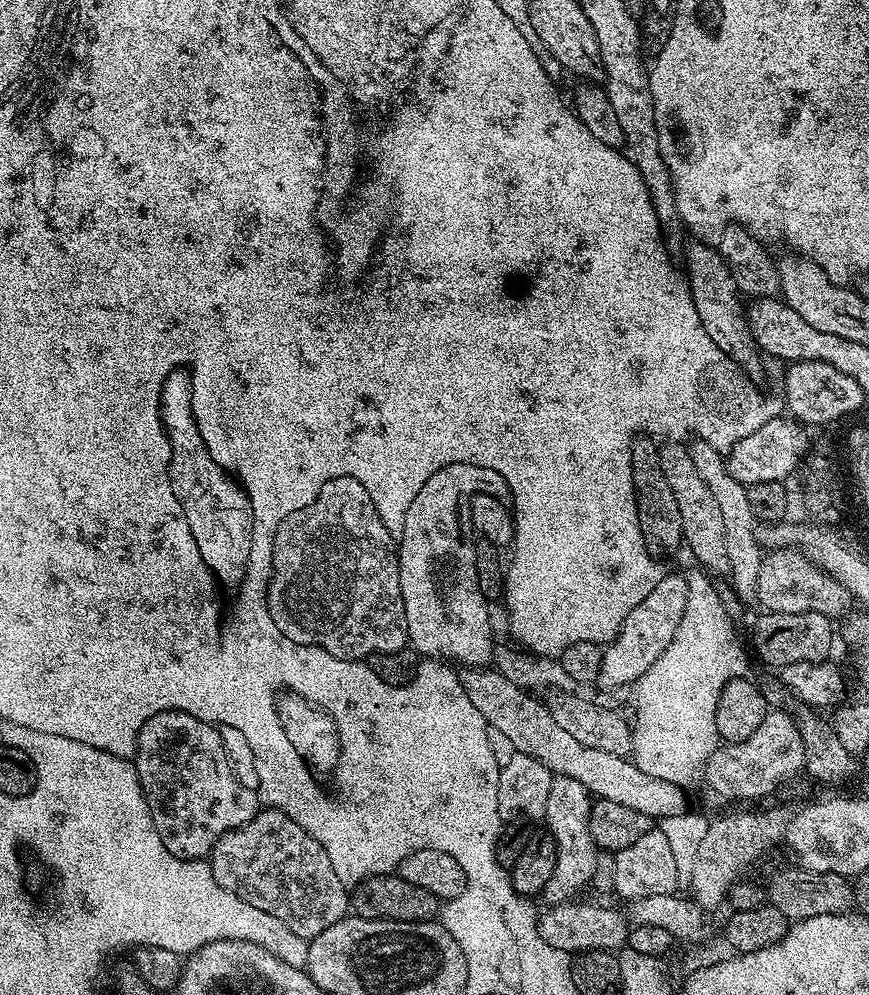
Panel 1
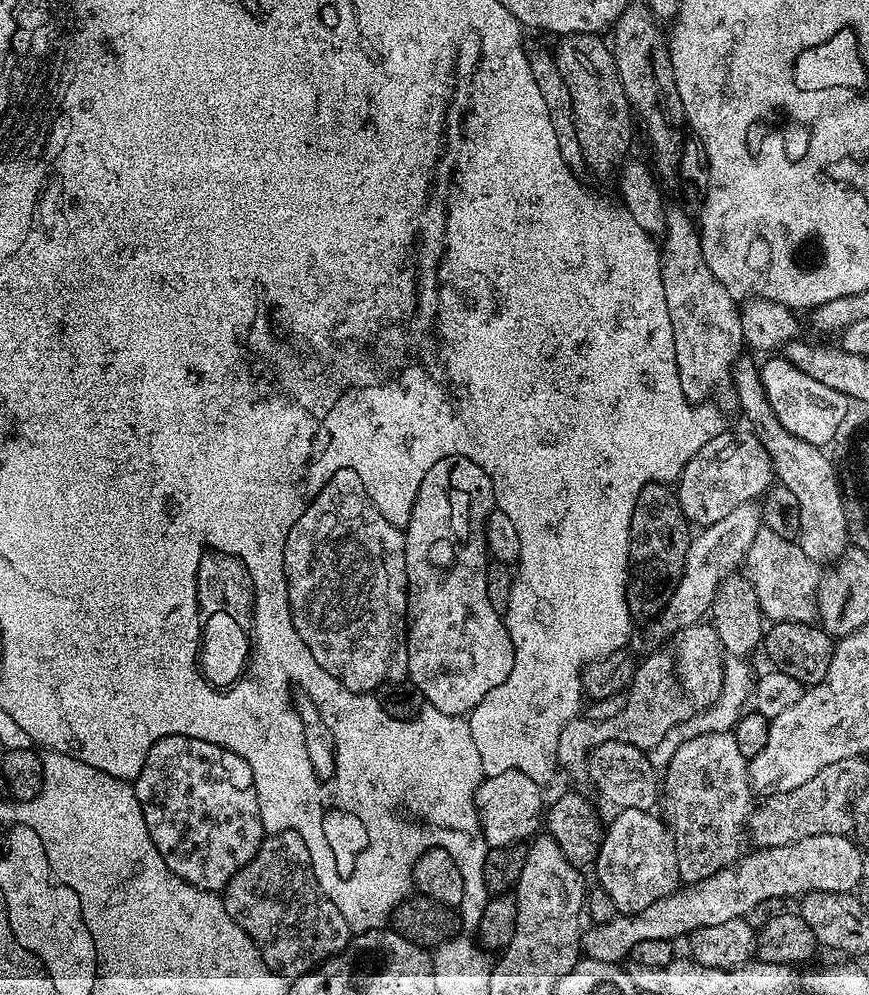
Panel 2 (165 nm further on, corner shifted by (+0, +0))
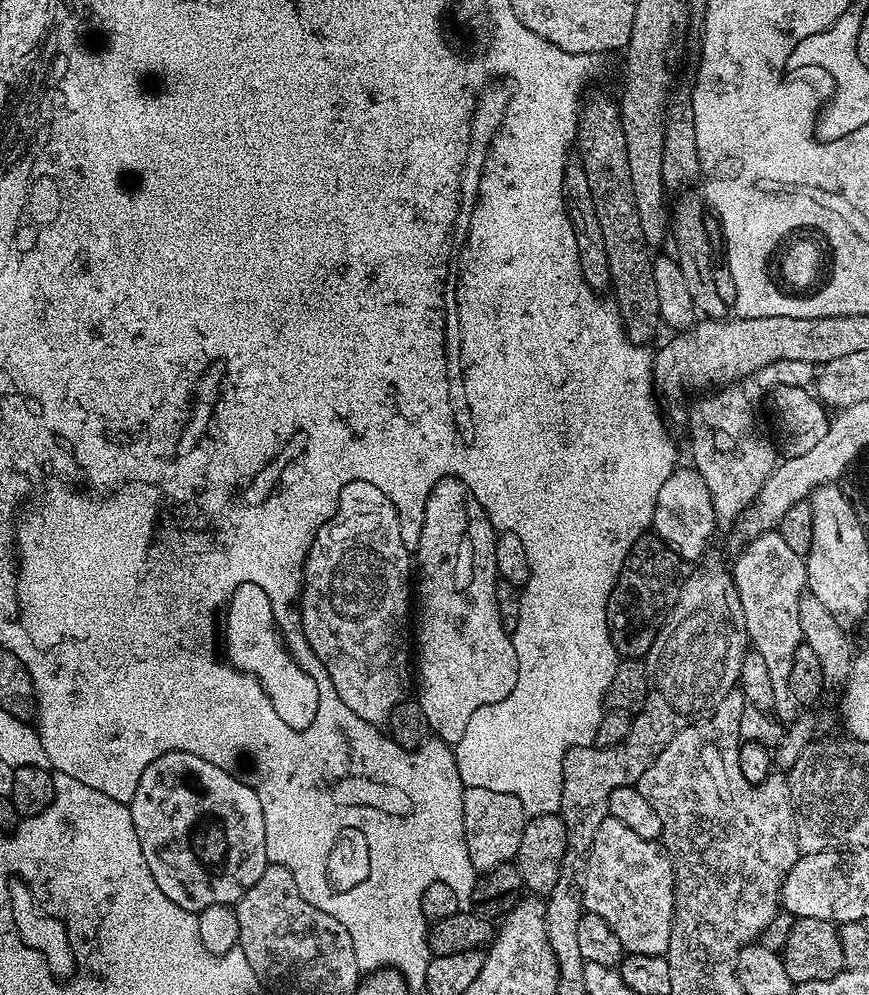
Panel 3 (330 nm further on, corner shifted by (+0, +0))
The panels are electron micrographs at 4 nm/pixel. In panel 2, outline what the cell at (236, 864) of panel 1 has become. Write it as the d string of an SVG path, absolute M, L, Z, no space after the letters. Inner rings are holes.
M273 832L265 835L259 850L230 878L225 886L222 899L230 918L256 944L260 957L264 963L274 972L280 973L285 978L295 978L317 968L330 956L335 956L346 947L350 939L350 929L346 918L325 896L324 891L316 885L316 879L312 877L312 863L310 854L306 850L306 842L296 832Z

